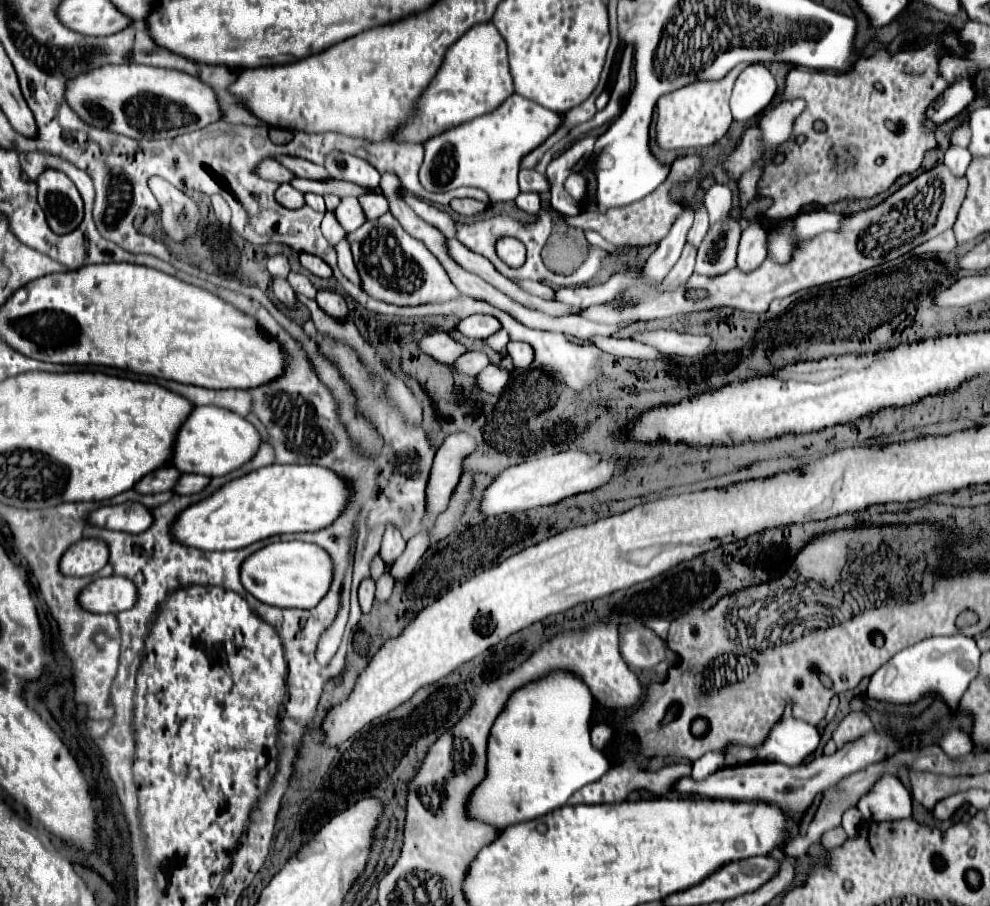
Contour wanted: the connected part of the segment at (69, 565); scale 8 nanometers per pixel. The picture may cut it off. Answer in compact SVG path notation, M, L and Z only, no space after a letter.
M81 539L61 557L59 569L69 577L93 575L109 561L109 549L101 539Z

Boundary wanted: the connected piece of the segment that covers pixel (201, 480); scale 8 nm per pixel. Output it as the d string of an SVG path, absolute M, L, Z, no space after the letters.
M185 473L185 475L181 475L181 479L177 481L175 491L181 493L181 495L199 493L199 491L203 491L203 489L209 485L209 481L211 481L211 479L205 477L205 475L189 475L189 473Z

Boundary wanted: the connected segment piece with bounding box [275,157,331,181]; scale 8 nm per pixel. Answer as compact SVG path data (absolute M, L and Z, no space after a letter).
M275 157L281 165L285 165L287 169L295 171L297 177L303 179L313 179L313 181L329 181L331 175L327 175L327 169L321 165L315 165L311 161L305 159L293 159L293 157Z

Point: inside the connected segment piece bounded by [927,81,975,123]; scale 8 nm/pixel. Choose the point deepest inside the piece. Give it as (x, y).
(955, 99)

